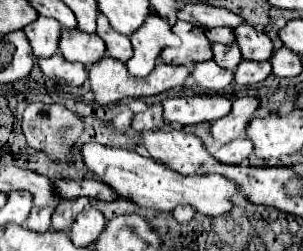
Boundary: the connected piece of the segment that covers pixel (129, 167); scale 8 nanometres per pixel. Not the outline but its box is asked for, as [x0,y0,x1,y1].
[80,142,248,218]

